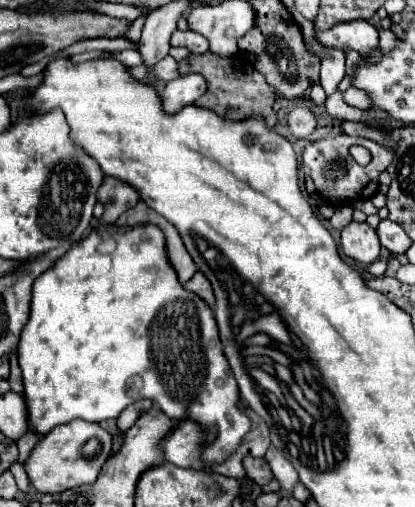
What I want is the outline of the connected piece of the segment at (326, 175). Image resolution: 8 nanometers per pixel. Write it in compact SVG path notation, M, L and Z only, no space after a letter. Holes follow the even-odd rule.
M342 133L332 138L320 138L310 142L302 154L302 162L310 168L310 176L316 184L316 192L322 198L328 198L334 202L346 202L346 200L362 200L362 198L366 200L378 192L378 174L390 166L392 154L394 154L394 148L390 146L382 146L370 138L348 136ZM352 144L366 146L370 150L371 160L368 166L358 166L354 162L354 158L348 152Z

